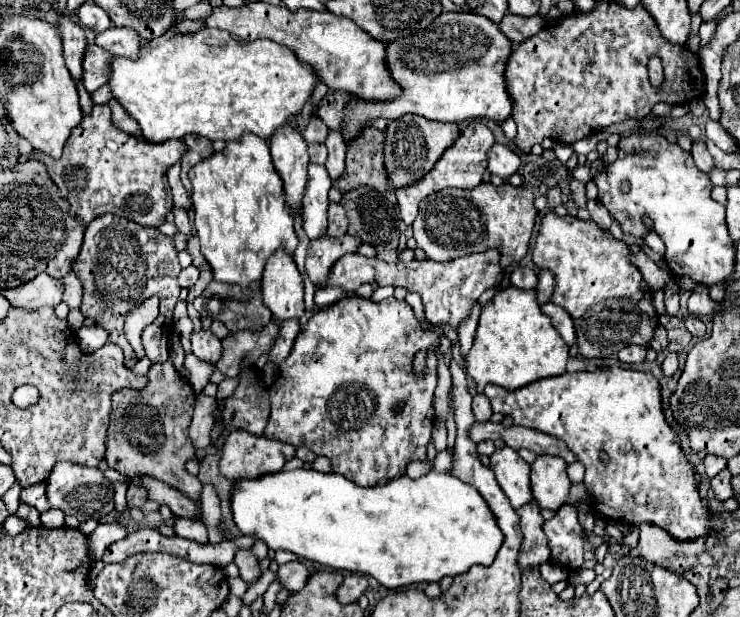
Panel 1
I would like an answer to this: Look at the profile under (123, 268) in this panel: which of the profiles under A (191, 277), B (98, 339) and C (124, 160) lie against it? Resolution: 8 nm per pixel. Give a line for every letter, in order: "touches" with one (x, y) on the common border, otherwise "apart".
A: touches (177, 278)
B: touches (104, 329)
C: touches (122, 217)

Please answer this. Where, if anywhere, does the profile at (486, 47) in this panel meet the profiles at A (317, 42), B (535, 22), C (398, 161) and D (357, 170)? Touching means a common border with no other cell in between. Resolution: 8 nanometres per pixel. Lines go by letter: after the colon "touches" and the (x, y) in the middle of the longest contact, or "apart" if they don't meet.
A: touches (394, 79)
B: touches (506, 36)
C: touches (424, 117)
D: touches (358, 134)

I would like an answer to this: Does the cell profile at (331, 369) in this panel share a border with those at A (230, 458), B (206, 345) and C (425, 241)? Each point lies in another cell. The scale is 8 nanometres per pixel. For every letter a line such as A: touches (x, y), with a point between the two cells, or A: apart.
A: touches (280, 441)
B: apart
C: apart

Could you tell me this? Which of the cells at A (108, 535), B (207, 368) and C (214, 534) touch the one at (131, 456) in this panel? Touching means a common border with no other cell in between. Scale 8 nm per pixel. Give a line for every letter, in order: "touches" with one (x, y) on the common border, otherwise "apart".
A: apart
B: touches (192, 386)
C: touches (200, 493)

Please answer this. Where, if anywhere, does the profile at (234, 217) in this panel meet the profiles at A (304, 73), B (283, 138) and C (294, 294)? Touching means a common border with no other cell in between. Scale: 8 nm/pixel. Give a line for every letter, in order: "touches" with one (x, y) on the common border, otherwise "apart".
A: touches (250, 133)
B: touches (280, 179)
C: touches (267, 261)

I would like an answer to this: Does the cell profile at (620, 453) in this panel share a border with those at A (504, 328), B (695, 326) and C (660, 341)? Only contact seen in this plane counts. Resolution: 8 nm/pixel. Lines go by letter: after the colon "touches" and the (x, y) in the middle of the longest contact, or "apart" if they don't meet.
A: touches (523, 385)
B: apart
C: apart

